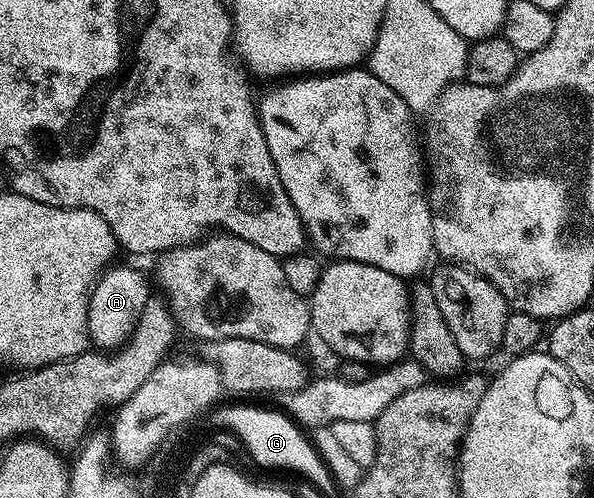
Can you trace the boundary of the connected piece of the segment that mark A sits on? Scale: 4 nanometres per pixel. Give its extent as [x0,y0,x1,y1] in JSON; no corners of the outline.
[87,264,148,352]

